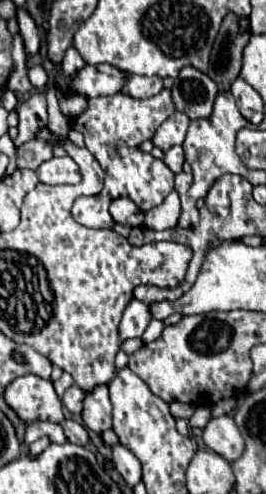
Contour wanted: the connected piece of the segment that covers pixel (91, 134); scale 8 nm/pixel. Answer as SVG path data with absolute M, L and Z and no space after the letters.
M162 90L146 100L138 100L122 92L114 96L88 98L86 112L80 114L72 126L84 134L86 148L100 162L104 170L104 187L96 196L80 196L74 201L71 214L78 224L88 228L113 228L115 222L109 212L112 198L126 194L142 208L142 212L148 212L162 204L162 200L174 190L174 172L162 160L138 148L144 140L154 136L156 128L172 116L174 110L170 90Z

